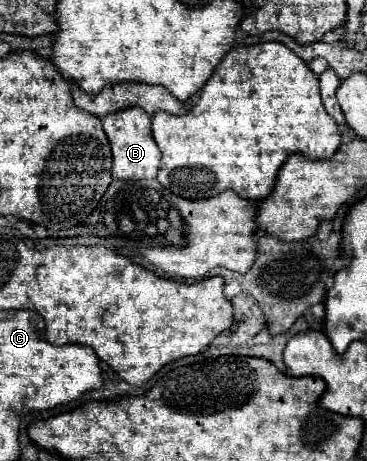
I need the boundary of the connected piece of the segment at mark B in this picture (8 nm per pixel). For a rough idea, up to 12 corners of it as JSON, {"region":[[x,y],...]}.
{"region":[[136,106],[104,116],[112,178],[156,178],[160,150]]}

